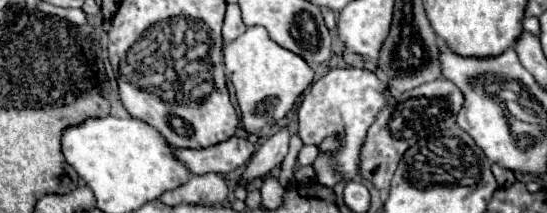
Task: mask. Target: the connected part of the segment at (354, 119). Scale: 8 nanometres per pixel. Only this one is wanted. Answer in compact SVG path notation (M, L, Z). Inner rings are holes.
M331 69L325 77L311 85L311 91L305 95L299 107L299 137L305 145L317 145L331 135L341 137L343 147L335 151L335 155L321 153L315 159L315 181L333 187L337 183L337 175L343 181L353 181L359 175L359 151L363 147L363 139L367 129L377 119L379 111L387 105L387 83L383 83L369 69Z

